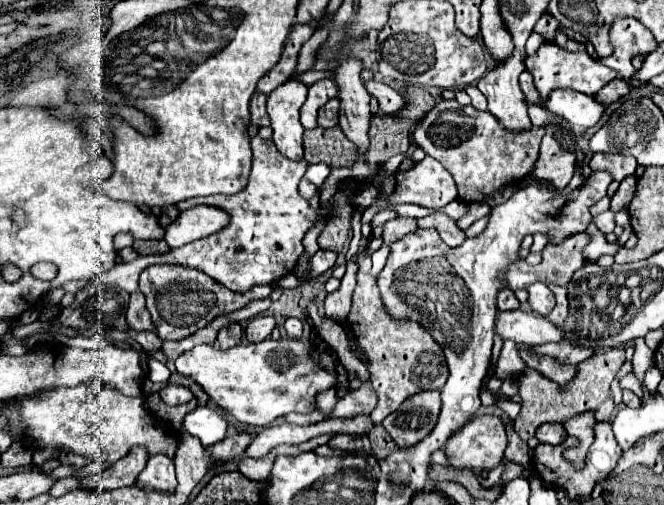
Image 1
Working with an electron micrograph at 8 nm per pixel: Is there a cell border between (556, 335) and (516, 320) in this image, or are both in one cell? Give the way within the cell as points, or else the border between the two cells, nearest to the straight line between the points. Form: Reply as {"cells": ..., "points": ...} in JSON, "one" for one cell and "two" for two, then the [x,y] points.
{"cells":"one","points":[[535,325]]}

